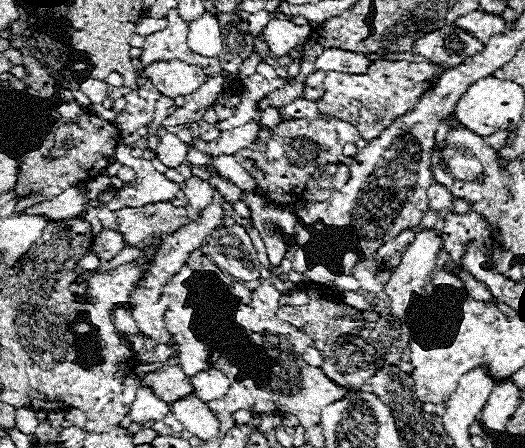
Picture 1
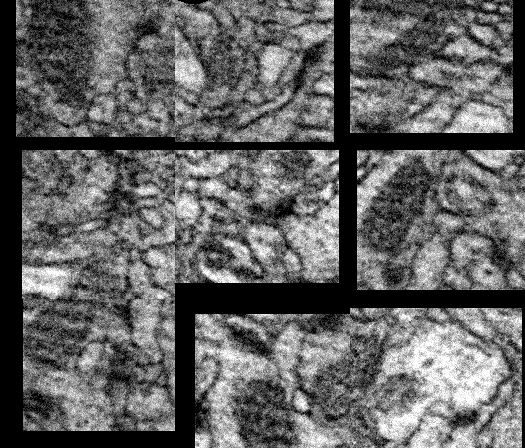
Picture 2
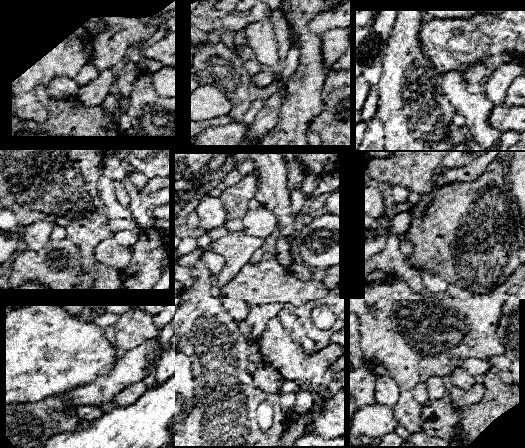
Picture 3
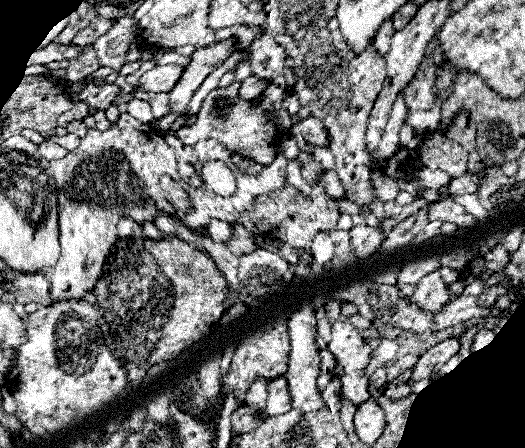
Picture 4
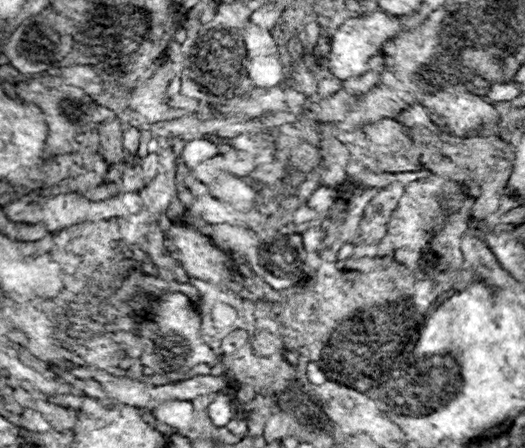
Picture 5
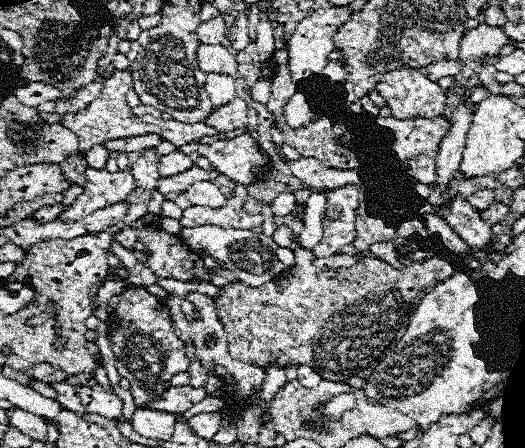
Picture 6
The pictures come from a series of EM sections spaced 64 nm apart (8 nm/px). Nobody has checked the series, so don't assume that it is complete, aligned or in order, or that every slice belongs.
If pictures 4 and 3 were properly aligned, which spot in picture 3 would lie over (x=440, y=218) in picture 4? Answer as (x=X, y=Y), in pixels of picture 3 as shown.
(x=140, y=192)

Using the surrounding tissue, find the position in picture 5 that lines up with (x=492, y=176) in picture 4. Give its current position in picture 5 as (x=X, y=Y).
(x=103, y=96)

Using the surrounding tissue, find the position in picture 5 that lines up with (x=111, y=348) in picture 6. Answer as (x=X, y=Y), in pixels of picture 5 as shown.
(x=135, y=339)

